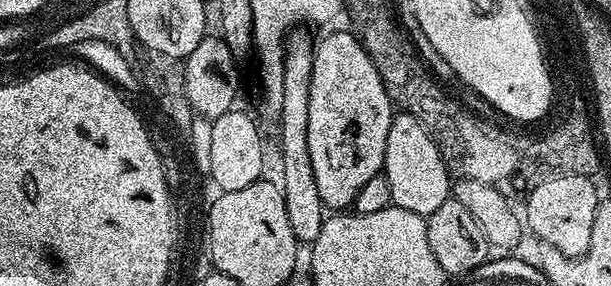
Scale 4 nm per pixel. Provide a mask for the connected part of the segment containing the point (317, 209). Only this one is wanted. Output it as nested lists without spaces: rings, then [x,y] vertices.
[[[294,30],[287,40],[283,69],[283,105],[276,123],[278,122],[277,139],[281,142],[279,186],[285,195],[287,221],[291,221],[291,229],[298,244],[312,245],[315,237],[319,237],[319,229],[323,229],[327,208],[319,197],[319,188],[315,185],[315,169],[311,169],[311,152],[307,149],[307,105],[311,101],[315,43],[314,40],[309,40],[309,35],[305,31],[308,30]]]

